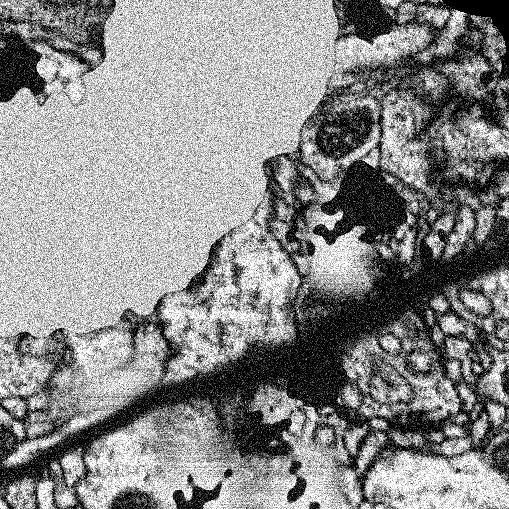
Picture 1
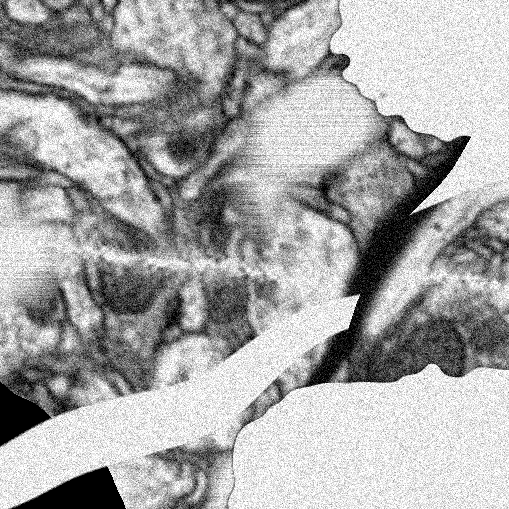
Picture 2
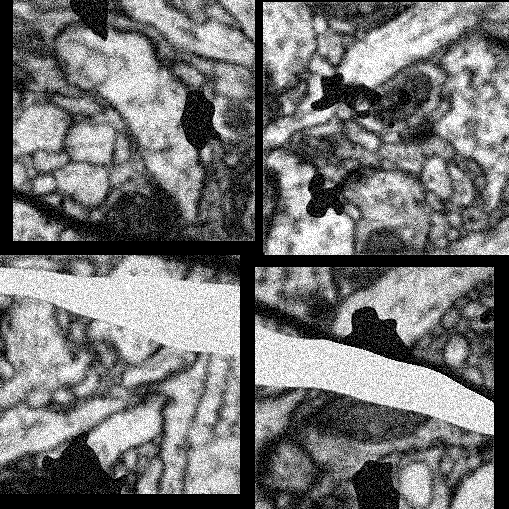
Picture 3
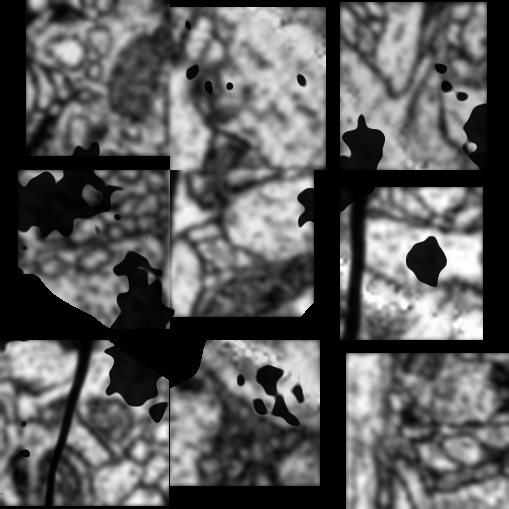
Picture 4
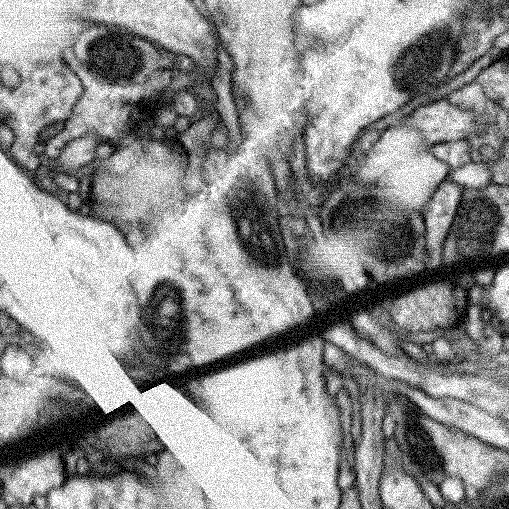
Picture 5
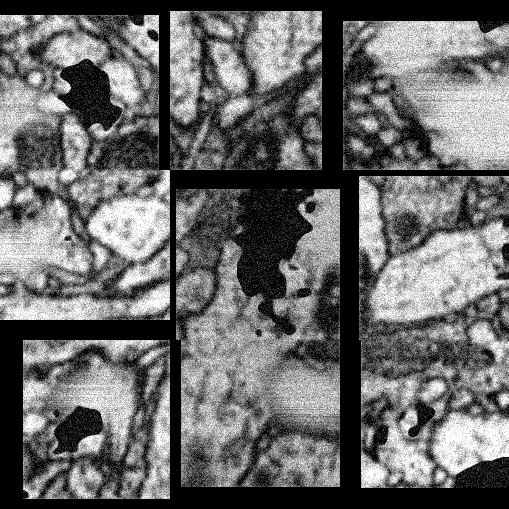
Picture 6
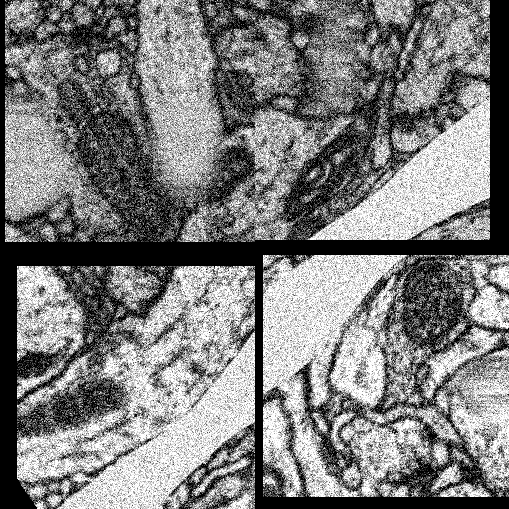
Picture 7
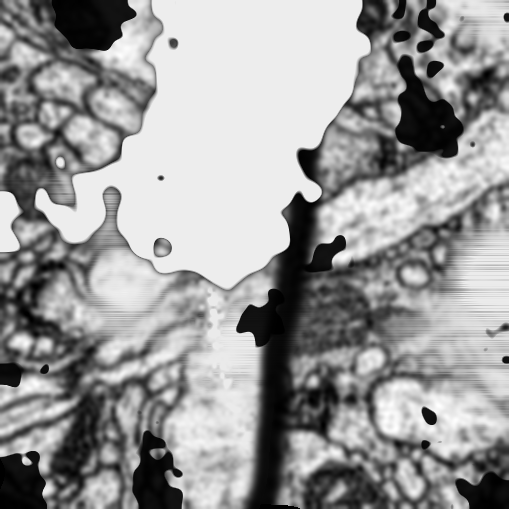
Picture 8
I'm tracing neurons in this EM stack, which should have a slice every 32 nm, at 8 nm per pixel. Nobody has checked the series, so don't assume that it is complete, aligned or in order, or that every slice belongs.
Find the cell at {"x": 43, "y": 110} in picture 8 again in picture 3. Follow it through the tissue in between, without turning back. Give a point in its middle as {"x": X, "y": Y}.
{"x": 44, "y": 162}

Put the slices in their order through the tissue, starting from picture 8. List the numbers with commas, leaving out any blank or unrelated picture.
8, 5, 6, 7, 2, 3, 4, 1

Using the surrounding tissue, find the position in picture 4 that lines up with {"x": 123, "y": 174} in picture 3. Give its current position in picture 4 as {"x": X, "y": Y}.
{"x": 395, "y": 197}

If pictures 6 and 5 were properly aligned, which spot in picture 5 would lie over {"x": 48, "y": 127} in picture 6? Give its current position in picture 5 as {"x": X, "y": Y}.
{"x": 470, "y": 199}

